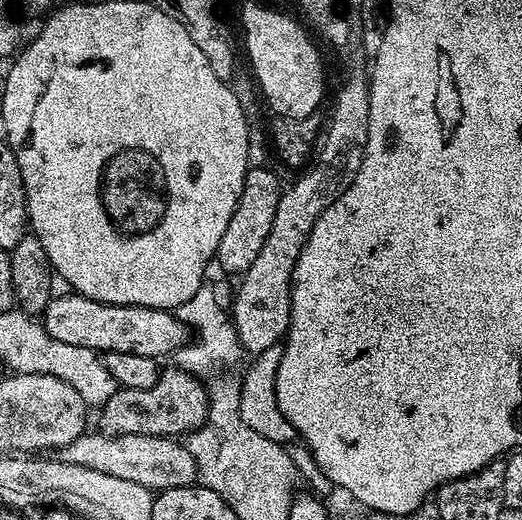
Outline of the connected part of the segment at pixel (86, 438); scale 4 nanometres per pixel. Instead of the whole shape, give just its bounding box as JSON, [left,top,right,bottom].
[59,433,197,493]

